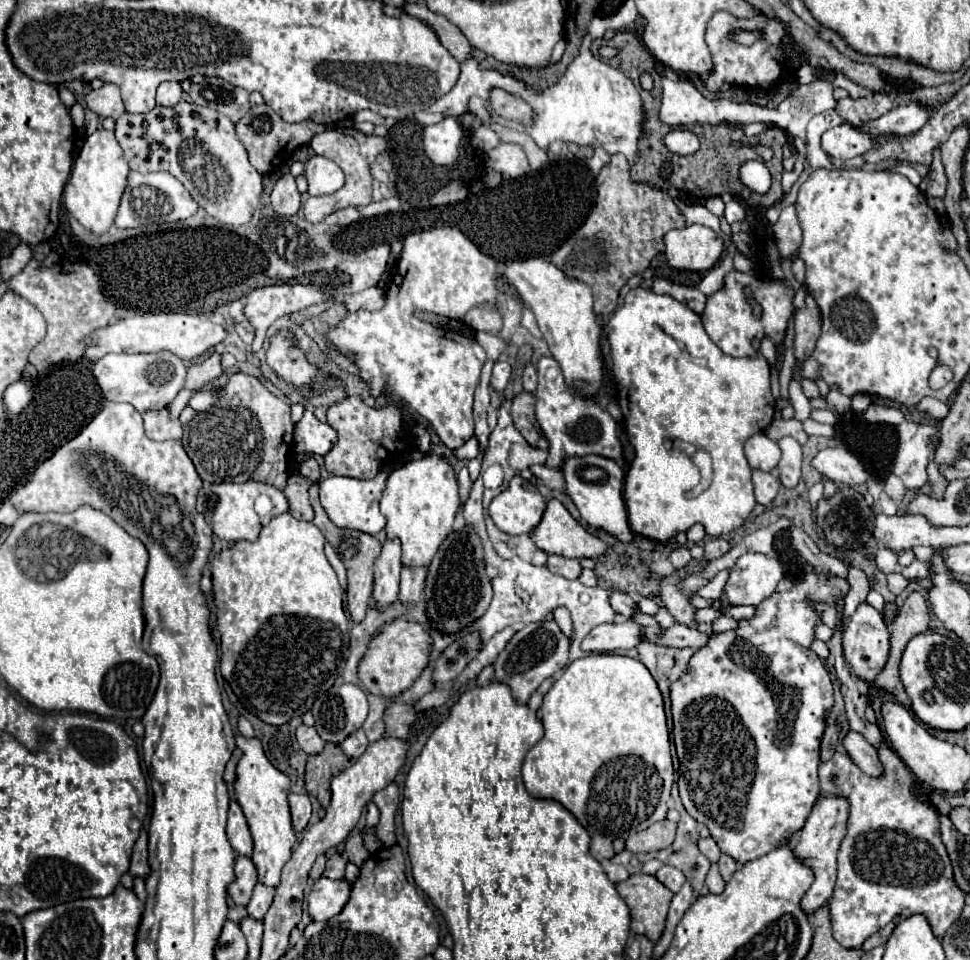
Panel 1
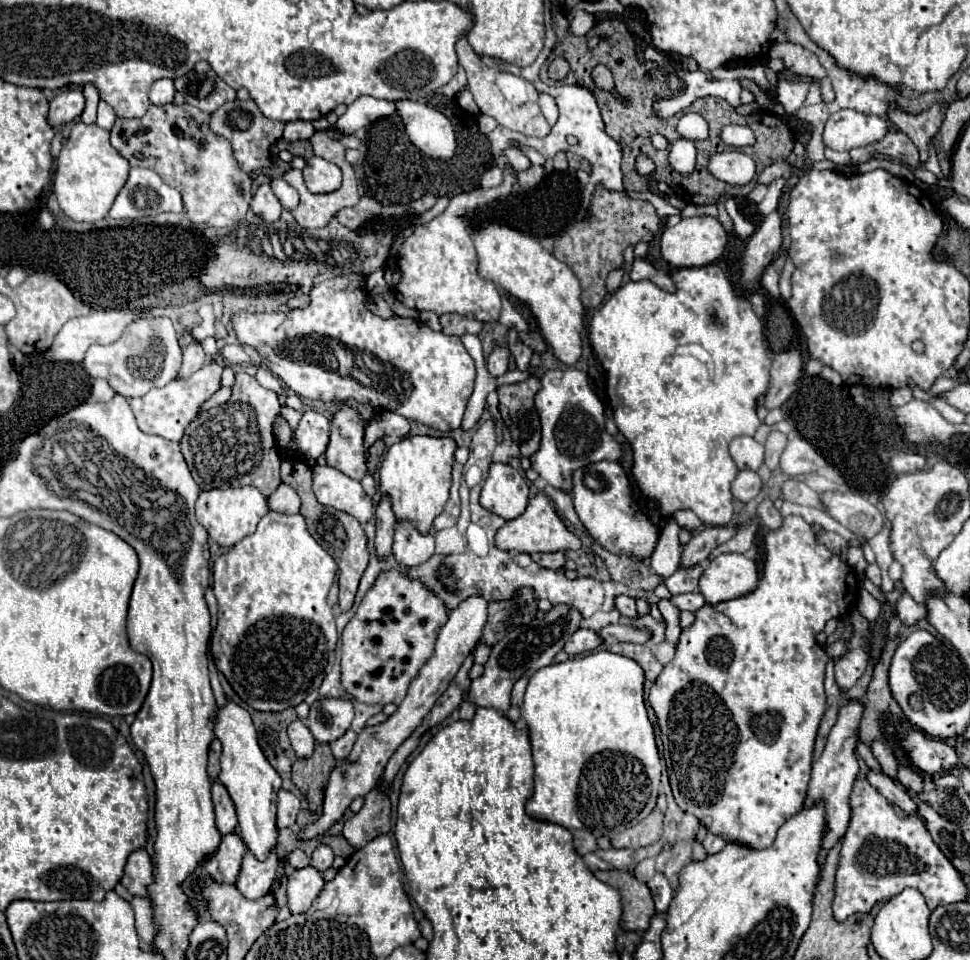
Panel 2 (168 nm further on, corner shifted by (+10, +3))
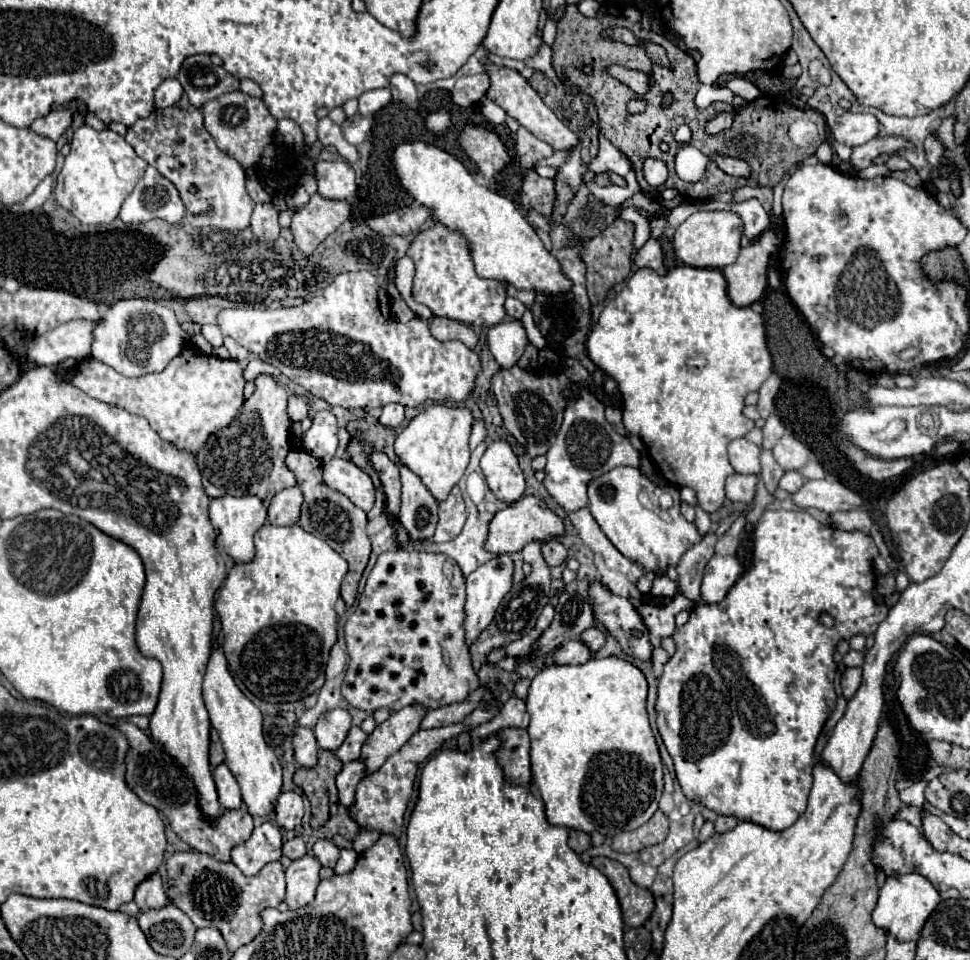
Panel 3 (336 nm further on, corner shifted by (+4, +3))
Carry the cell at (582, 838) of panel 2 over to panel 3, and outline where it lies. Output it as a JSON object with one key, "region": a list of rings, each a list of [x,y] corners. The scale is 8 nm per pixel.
{"region":[[[569,830],[569,846],[577,854],[583,854],[591,848],[591,836],[587,832],[581,832],[581,830]]]}

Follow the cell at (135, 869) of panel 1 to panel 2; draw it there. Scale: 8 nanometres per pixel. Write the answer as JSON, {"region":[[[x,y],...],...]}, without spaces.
{"region":[[[137,850],[129,856],[121,884],[129,890],[131,896],[149,896],[147,886],[153,884],[153,864],[145,850]]]}

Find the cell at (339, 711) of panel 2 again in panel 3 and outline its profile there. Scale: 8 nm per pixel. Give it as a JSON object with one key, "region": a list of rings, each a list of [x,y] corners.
{"region":[[[335,708],[335,710],[329,710],[319,716],[319,720],[315,724],[315,738],[321,748],[335,752],[343,744],[349,728],[351,728],[349,710]]]}

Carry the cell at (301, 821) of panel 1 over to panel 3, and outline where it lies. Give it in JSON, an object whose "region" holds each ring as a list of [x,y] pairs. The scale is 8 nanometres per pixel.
{"region":[[[283,792],[275,806],[275,822],[283,830],[293,830],[301,824],[303,818],[303,798],[297,792]]]}

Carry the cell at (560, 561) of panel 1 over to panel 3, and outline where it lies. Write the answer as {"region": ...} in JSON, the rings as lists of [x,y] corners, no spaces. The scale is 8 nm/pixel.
{"region":[[[555,538],[543,542],[541,552],[543,552],[543,558],[545,558],[547,566],[561,566],[561,564],[567,560],[567,550],[565,550],[565,546],[563,546],[559,540],[555,540]]]}

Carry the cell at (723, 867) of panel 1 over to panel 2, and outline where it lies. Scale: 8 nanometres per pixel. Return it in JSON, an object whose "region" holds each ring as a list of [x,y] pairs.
{"region":[[[707,834],[705,836],[705,840],[703,840],[703,846],[705,846],[705,850],[707,852],[717,852],[717,850],[723,850],[723,846],[725,846],[725,840],[721,838],[721,836],[717,836],[717,834]]]}

